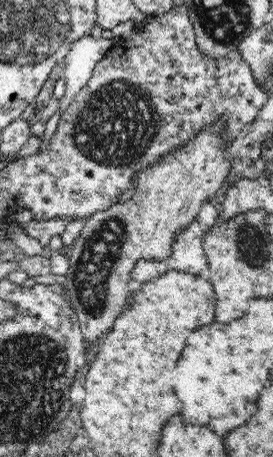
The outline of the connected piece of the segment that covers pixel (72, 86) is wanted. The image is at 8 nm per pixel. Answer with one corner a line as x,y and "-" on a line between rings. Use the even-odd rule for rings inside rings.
83,36
71,44
71,50
63,60
66,93
59,99
58,108
61,114
71,104
74,96
87,85
94,69
113,46
113,39

